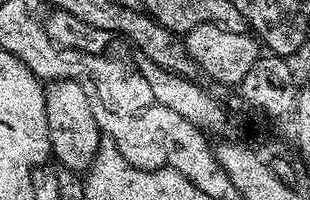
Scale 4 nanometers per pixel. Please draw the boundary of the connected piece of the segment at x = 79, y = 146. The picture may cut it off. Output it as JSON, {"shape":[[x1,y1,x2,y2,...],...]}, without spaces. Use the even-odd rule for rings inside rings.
{"shape":[[74,78,52,79,43,88,45,97,45,121,49,125,51,155,62,170,86,173,99,152,101,132,95,124,95,114,91,108,91,96,84,84,74,83]]}

